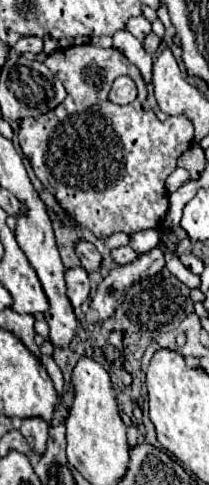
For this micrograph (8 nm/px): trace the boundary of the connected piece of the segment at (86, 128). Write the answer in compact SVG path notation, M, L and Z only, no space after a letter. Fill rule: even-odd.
M87 43L87 45L73 45L73 47L69 47L69 49L59 49L59 51L55 51L53 55L49 55L49 57L45 59L45 65L47 65L49 71L51 71L53 75L57 75L57 79L63 83L63 87L65 87L65 91L67 91L67 97L63 99L63 103L59 103L59 107L51 109L47 115L41 115L41 117L37 117L37 119L35 119L35 117L27 117L27 119L21 121L19 145L21 145L23 155L31 161L31 167L33 167L37 179L43 183L43 187L59 201L59 205L61 205L77 223L85 225L85 227L87 227L89 231L93 231L99 239L105 239L105 237L109 237L109 235L113 235L113 233L119 233L119 231L123 231L123 233L127 233L127 235L133 235L133 233L143 231L143 229L157 229L157 227L161 227L163 221L165 221L165 217L167 217L167 211L169 211L169 197L167 197L167 189L165 189L165 179L167 179L169 173L177 167L177 159L181 157L181 153L185 153L185 151L191 147L191 143L193 143L193 123L191 123L187 117L183 117L183 115L179 115L179 117L169 117L167 121L159 121L157 115L155 115L151 109L143 109L143 101L147 99L147 85L145 85L145 81L143 81L143 77L141 77L141 73L139 73L139 69L137 69L135 65L131 65L131 63L127 61L127 57L121 55L117 49L101 49L101 47L95 47L95 45L91 45L91 43ZM119 75L129 75L129 77L133 77L133 81L137 83L137 89L139 89L137 99L135 99L131 105L127 105L127 107L113 107L113 103L109 101L109 89L111 89L111 85L113 85L113 79L119 77Z

